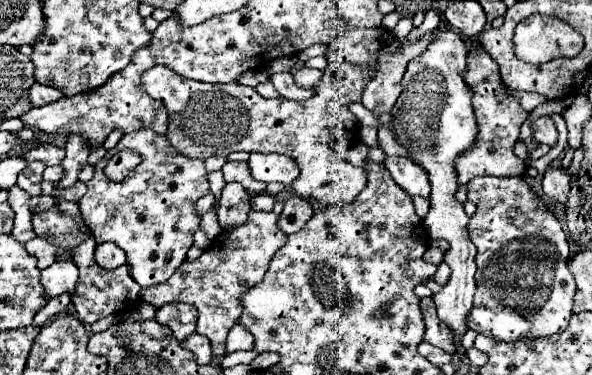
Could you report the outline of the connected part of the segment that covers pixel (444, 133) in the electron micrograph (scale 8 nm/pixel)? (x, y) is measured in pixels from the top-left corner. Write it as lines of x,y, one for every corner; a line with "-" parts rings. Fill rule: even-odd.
440,27
438,39
416,59
408,63
408,69
402,79
402,93
390,113
392,133
408,149
408,157
418,163
432,181
434,195
430,197
430,211
424,219
424,227
432,239
448,241
450,249
444,253
446,265
452,269
448,283
432,295
436,303
438,317
448,325
454,335
454,341
462,339
468,331
466,317
472,309
472,297
476,293
474,273
476,273
476,247
472,245
466,225
468,215
464,205
454,197
458,191
456,181
456,157
466,153
476,141
476,115
472,109
472,89
464,81
468,49
462,37
446,27

